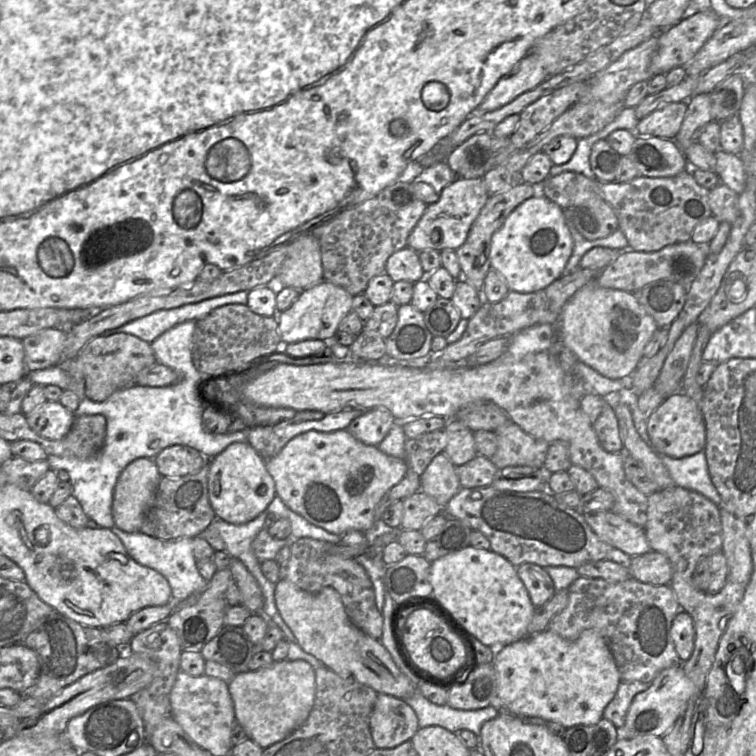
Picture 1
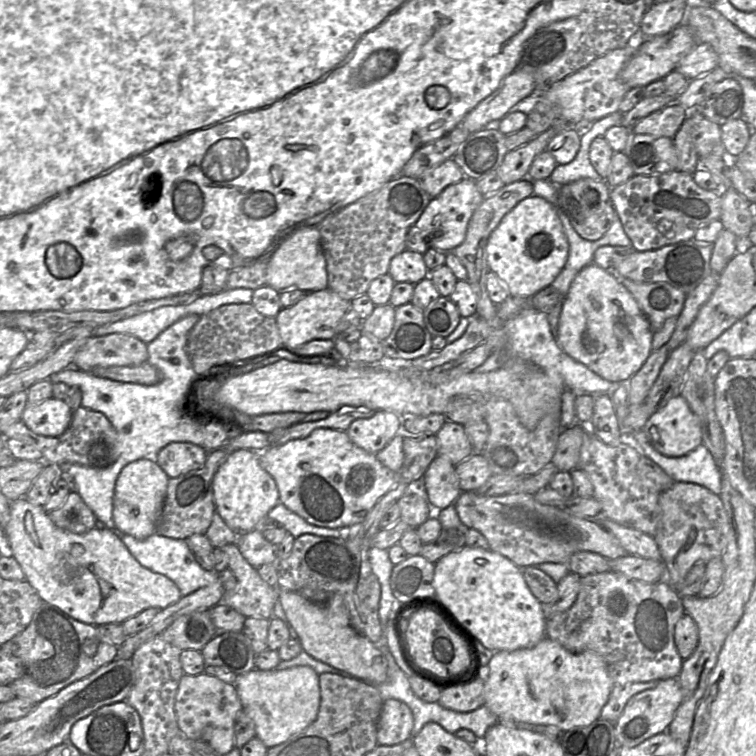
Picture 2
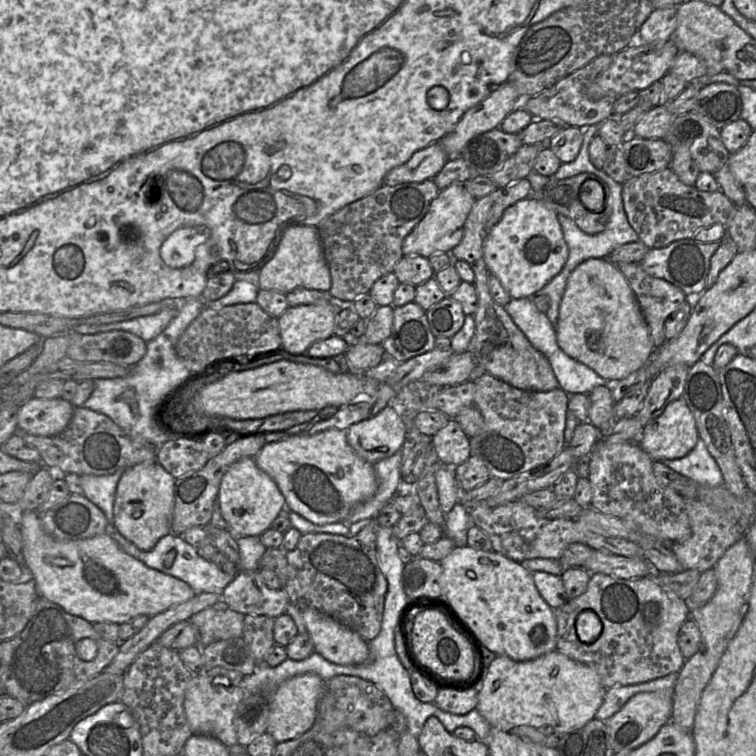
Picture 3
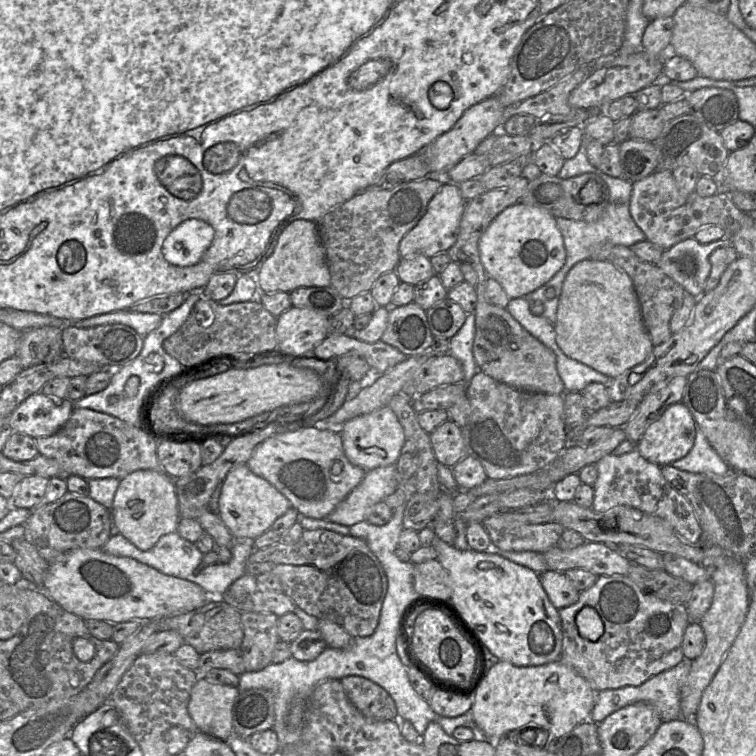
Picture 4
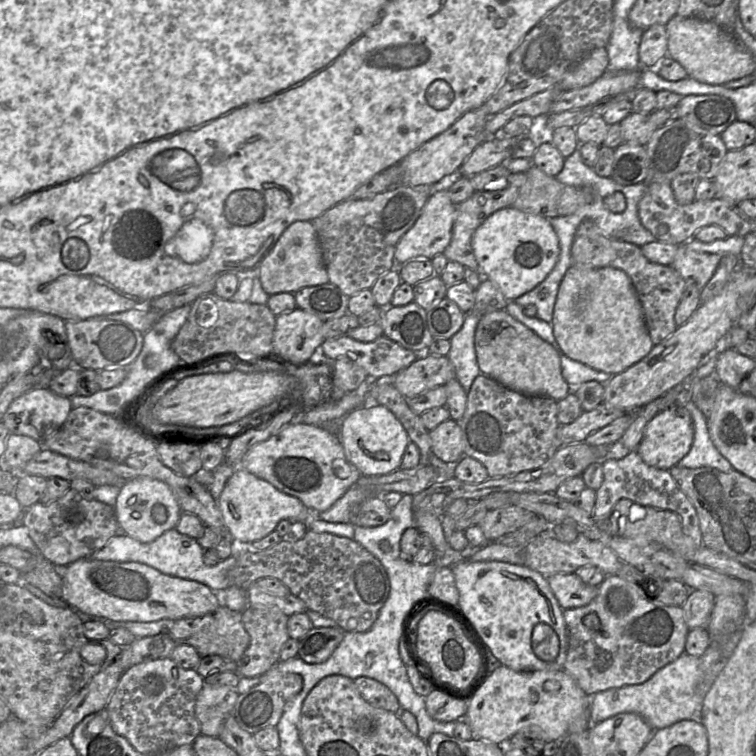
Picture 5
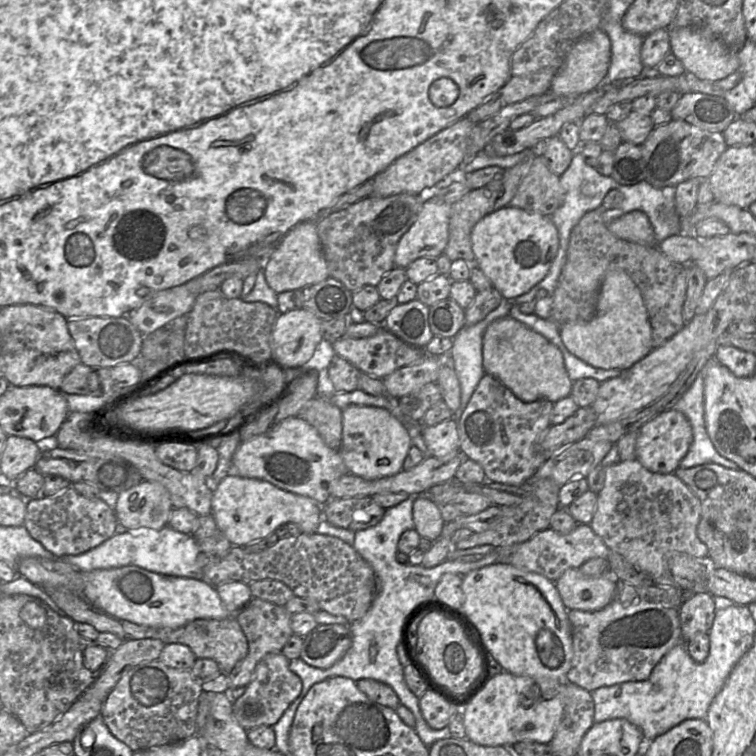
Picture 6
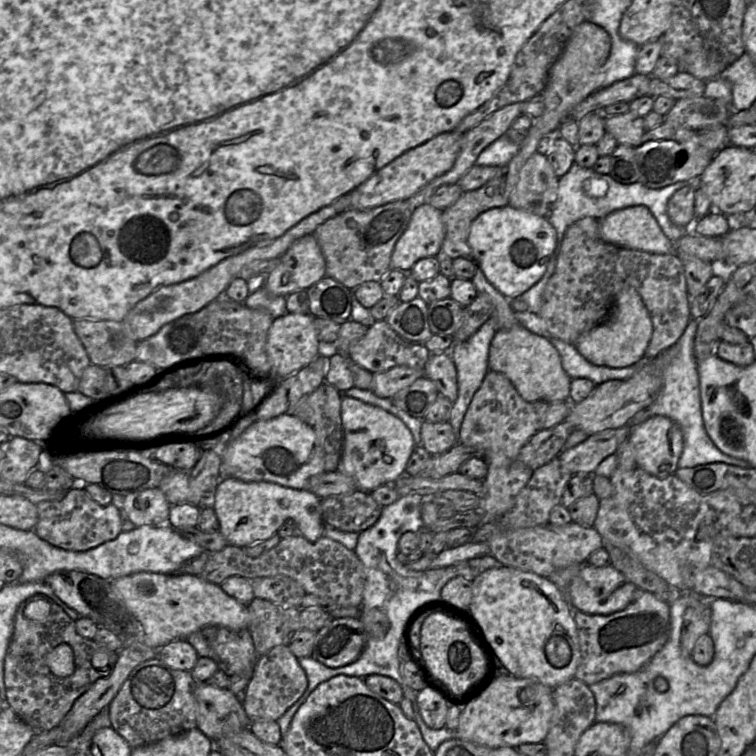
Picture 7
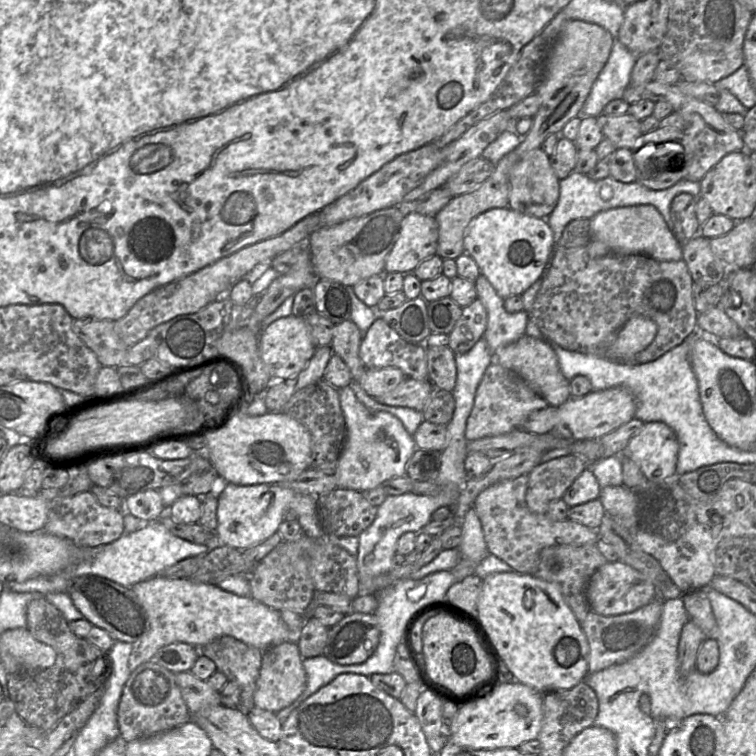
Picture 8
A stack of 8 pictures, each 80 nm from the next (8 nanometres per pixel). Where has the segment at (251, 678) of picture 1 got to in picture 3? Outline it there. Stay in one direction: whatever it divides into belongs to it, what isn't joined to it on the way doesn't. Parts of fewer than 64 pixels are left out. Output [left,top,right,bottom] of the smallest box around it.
[267,673,323,743]

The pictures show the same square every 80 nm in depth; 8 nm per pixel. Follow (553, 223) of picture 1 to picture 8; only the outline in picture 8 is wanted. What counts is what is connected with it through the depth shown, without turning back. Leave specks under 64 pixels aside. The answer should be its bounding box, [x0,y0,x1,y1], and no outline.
[464,208,553,299]

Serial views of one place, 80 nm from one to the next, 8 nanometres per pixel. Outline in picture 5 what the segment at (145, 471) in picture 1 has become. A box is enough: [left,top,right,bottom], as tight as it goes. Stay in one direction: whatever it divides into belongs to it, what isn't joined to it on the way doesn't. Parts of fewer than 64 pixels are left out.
[114,476,183,543]

